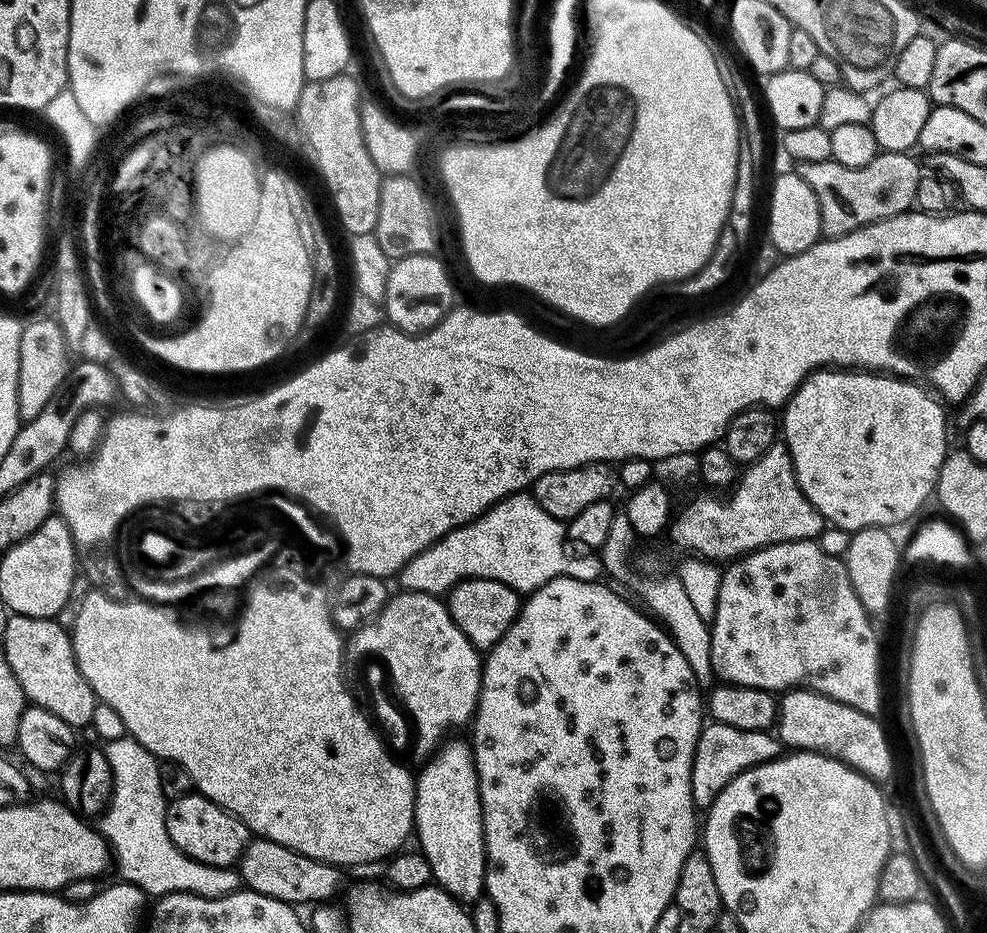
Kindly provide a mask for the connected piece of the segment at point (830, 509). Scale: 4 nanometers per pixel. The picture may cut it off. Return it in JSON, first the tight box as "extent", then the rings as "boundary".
{"extent":[782,367,950,533],"boundary":[[[835,367],[810,373],[782,408],[782,440],[788,445],[794,462],[796,477],[808,501],[819,510],[829,525],[844,528],[850,533],[859,532],[861,528],[888,529],[892,523],[913,519],[916,516],[915,512],[927,502],[928,496],[930,500],[930,497],[935,493],[940,467],[944,457],[950,451],[948,416],[944,413],[943,407],[945,408],[945,405],[925,385],[915,380],[906,380],[898,376],[889,376],[867,370],[837,370]]]}

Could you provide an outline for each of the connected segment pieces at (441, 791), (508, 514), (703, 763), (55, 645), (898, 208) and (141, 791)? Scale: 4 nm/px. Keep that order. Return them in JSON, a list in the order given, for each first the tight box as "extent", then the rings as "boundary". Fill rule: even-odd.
[{"extent":[415,740,488,902],"boundary":[[[452,740],[441,743],[440,747],[427,757],[424,769],[416,782],[416,822],[415,839],[420,839],[419,851],[430,862],[432,879],[455,900],[471,902],[485,895],[484,871],[488,869],[488,859],[484,853],[484,811],[480,805],[480,777],[476,775],[476,758],[469,741]]]},{"extent":[398,494,605,597],"boundary":[[[530,494],[508,496],[505,500],[497,500],[491,508],[478,519],[447,532],[437,544],[432,544],[422,554],[413,558],[398,574],[399,587],[409,592],[421,592],[431,596],[443,597],[451,592],[453,586],[463,580],[474,578],[490,578],[510,586],[515,592],[527,594],[546,586],[559,576],[573,576],[579,580],[599,581],[605,575],[604,564],[599,555],[580,554],[584,556],[568,557],[569,545],[566,543],[565,521],[554,518],[538,506],[538,502]]]},{"extent":[692,722,782,810],"boundary":[[[708,722],[700,729],[700,737],[692,759],[692,800],[697,809],[707,810],[722,794],[722,790],[738,774],[750,770],[759,764],[765,764],[781,755],[782,745],[771,731],[738,730],[734,726]]]},{"extent":[2,615,97,728],"boundary":[[[9,615],[6,630],[2,633],[2,646],[6,650],[6,662],[14,670],[14,678],[22,686],[25,697],[35,707],[45,708],[50,714],[58,714],[73,728],[87,727],[97,706],[90,682],[78,670],[76,655],[72,649],[69,629],[52,618]]]},{"extent":[798,151,922,237],"boundary":[[[881,151],[866,166],[842,166],[837,160],[801,164],[798,174],[814,190],[820,211],[820,230],[825,237],[845,236],[867,224],[891,216],[903,216],[915,205],[922,169],[908,152]]]},{"extent":[98,734,242,898],"boundary":[[[127,734],[117,740],[107,741],[102,751],[110,762],[112,771],[112,800],[103,816],[99,817],[98,831],[112,850],[114,868],[120,871],[119,879],[133,884],[148,898],[169,896],[175,892],[192,892],[195,896],[225,896],[241,891],[242,881],[235,867],[212,868],[209,864],[190,858],[182,850],[178,850],[174,842],[170,842],[170,834],[166,834],[166,810],[169,801],[165,800],[162,794],[161,761],[157,760],[150,750],[146,750],[146,746],[142,746]]]}]

